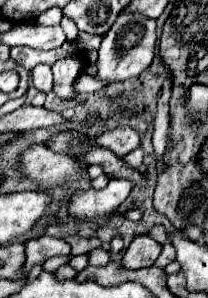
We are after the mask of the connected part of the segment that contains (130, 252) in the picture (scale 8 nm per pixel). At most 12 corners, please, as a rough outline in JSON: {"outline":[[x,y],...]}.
{"outline":[[138,235],[122,251],[124,269],[150,267],[162,245]]}

